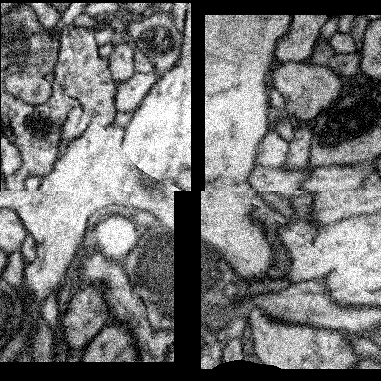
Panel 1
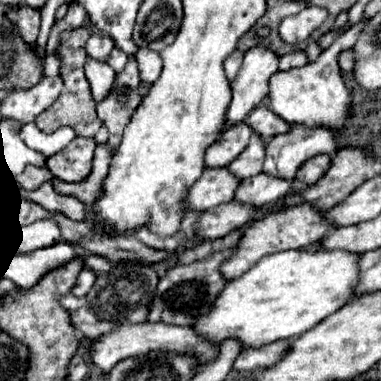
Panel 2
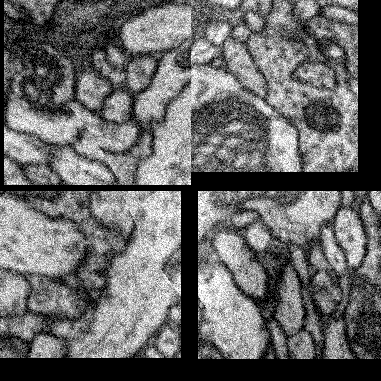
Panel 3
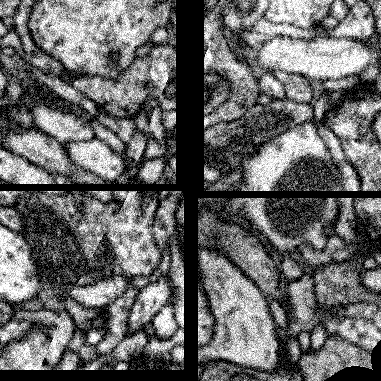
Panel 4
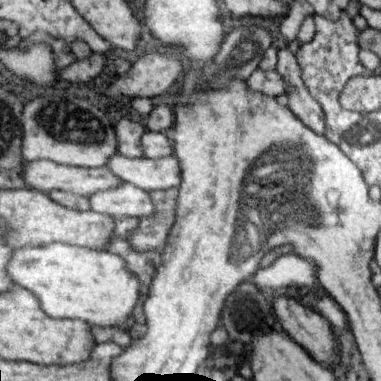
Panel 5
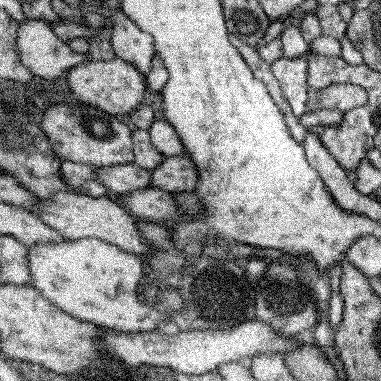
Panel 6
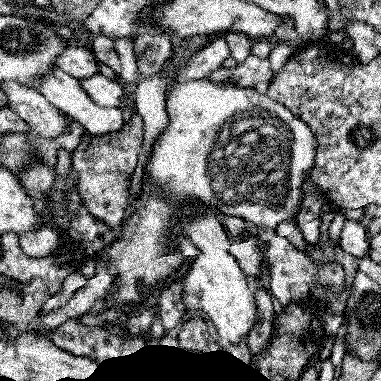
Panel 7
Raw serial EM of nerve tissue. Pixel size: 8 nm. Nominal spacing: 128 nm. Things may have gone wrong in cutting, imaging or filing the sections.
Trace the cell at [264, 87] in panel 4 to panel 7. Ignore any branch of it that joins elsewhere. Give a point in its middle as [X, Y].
[241, 46]

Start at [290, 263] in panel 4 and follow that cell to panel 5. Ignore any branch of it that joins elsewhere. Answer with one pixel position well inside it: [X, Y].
[278, 252]

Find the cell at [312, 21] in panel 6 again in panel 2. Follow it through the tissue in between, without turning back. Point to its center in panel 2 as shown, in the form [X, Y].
[73, 107]

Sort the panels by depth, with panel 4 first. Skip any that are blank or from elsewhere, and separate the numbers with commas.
4, 7, 3, 5, 1, 6, 2

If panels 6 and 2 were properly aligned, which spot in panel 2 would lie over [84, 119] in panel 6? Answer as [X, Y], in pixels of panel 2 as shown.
[319, 116]

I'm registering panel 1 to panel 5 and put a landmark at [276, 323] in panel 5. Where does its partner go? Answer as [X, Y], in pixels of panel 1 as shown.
[134, 282]

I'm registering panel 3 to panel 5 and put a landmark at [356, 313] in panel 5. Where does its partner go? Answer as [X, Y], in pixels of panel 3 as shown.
[311, 286]

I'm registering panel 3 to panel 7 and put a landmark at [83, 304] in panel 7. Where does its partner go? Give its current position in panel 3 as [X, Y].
[79, 336]

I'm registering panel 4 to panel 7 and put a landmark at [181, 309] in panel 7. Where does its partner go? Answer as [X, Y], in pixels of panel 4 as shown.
[221, 367]

